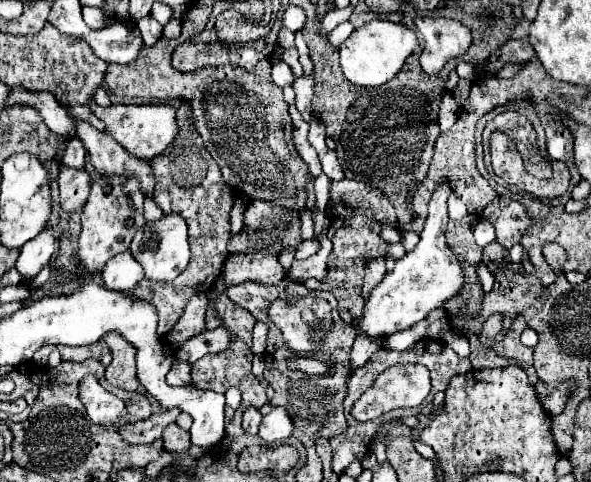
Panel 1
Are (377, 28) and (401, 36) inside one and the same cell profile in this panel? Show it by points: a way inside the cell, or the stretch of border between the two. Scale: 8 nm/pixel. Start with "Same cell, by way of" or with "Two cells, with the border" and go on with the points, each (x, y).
Same cell, by way of (389, 36)

